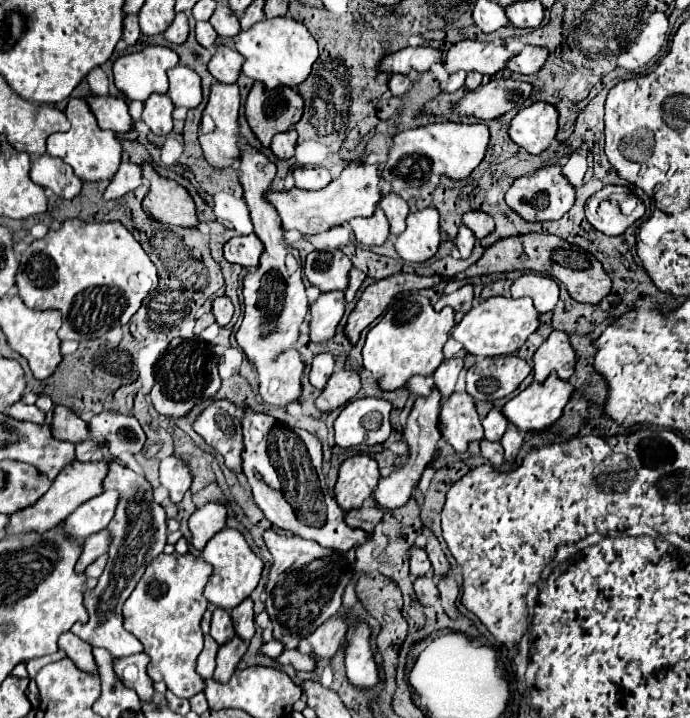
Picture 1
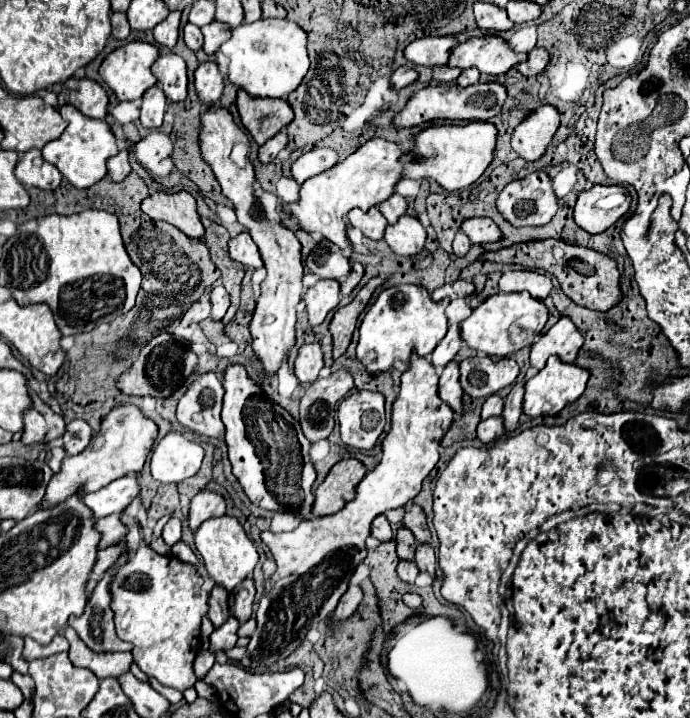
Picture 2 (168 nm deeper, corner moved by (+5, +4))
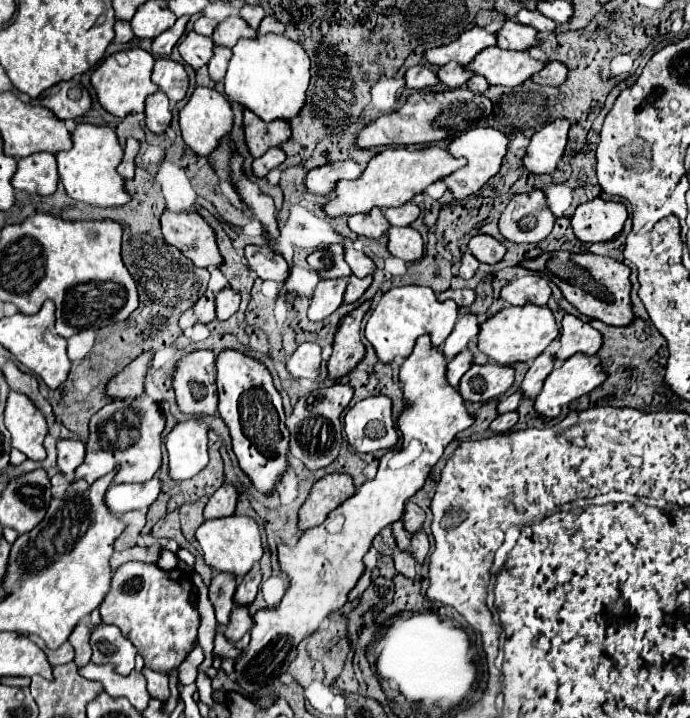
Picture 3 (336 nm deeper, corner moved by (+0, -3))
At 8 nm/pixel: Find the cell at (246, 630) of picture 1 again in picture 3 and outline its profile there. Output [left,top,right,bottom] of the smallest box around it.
[233,565,261,605]

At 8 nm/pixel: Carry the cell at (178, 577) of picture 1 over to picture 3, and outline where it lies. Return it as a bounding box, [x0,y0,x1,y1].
[99,561,201,675]

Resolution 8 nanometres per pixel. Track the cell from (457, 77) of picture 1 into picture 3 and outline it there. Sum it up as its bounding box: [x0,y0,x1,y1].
[437,63,471,87]

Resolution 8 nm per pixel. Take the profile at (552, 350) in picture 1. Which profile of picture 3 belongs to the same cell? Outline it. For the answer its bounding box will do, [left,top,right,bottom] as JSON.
[555,315,601,365]

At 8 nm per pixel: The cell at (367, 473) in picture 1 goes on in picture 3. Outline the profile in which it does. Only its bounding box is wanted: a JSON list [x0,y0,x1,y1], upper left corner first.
[299,473,355,531]

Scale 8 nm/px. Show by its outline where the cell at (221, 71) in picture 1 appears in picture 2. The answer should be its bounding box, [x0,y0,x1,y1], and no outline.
[194,62,224,108]

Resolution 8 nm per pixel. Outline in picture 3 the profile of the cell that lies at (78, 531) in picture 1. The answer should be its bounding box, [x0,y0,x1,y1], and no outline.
[105,477,161,515]

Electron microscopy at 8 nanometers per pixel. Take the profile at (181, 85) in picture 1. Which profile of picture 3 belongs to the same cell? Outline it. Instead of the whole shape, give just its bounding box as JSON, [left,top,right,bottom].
[153,57,187,101]

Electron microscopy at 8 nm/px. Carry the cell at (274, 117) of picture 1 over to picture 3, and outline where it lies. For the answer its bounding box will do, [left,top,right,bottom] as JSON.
[243,109,291,157]

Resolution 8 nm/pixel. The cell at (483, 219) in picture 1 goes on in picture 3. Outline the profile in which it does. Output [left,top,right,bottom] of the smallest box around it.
[469,235,505,263]

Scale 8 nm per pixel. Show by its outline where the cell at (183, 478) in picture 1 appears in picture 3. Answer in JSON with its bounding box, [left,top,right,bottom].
[165,419,209,481]

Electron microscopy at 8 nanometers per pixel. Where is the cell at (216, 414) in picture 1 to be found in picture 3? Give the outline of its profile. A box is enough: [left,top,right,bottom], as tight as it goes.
[173,351,217,417]

